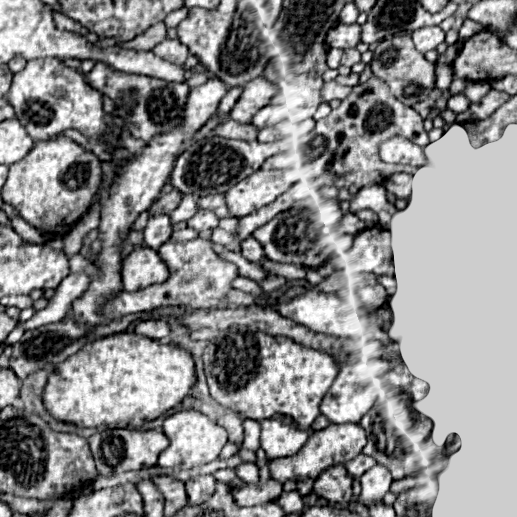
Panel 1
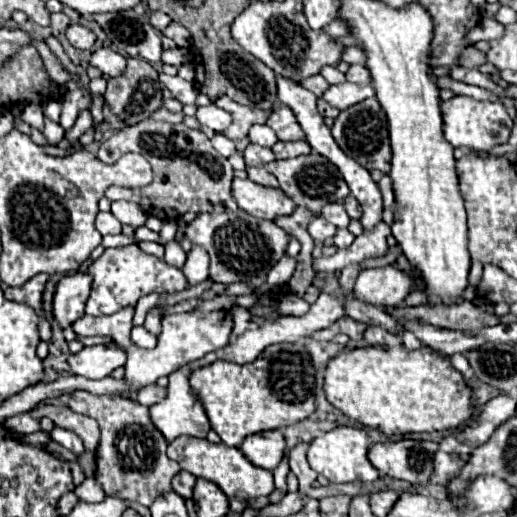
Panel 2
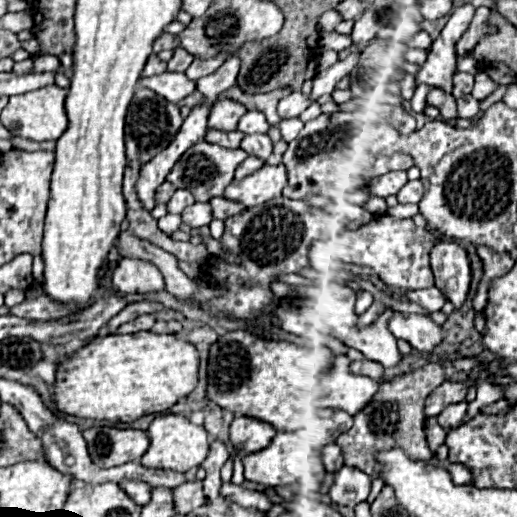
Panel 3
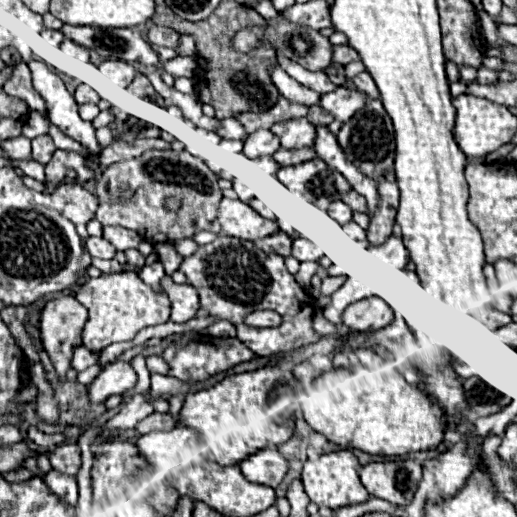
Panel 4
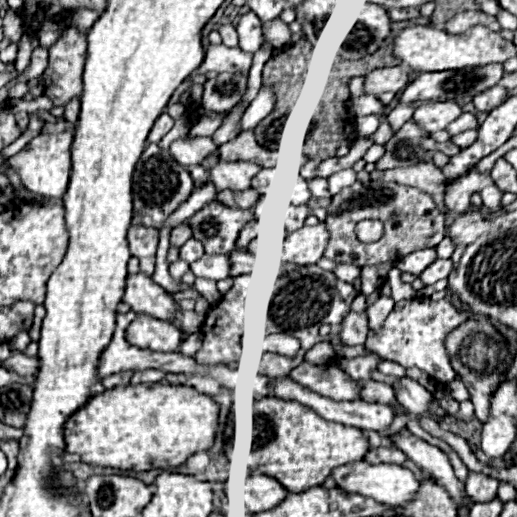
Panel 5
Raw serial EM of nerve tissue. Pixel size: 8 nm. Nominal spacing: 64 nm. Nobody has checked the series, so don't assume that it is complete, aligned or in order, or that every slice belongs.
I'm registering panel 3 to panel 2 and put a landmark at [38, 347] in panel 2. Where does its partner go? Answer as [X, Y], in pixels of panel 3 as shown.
[480, 316]

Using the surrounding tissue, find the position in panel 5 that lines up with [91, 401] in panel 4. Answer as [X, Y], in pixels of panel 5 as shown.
[452, 427]

